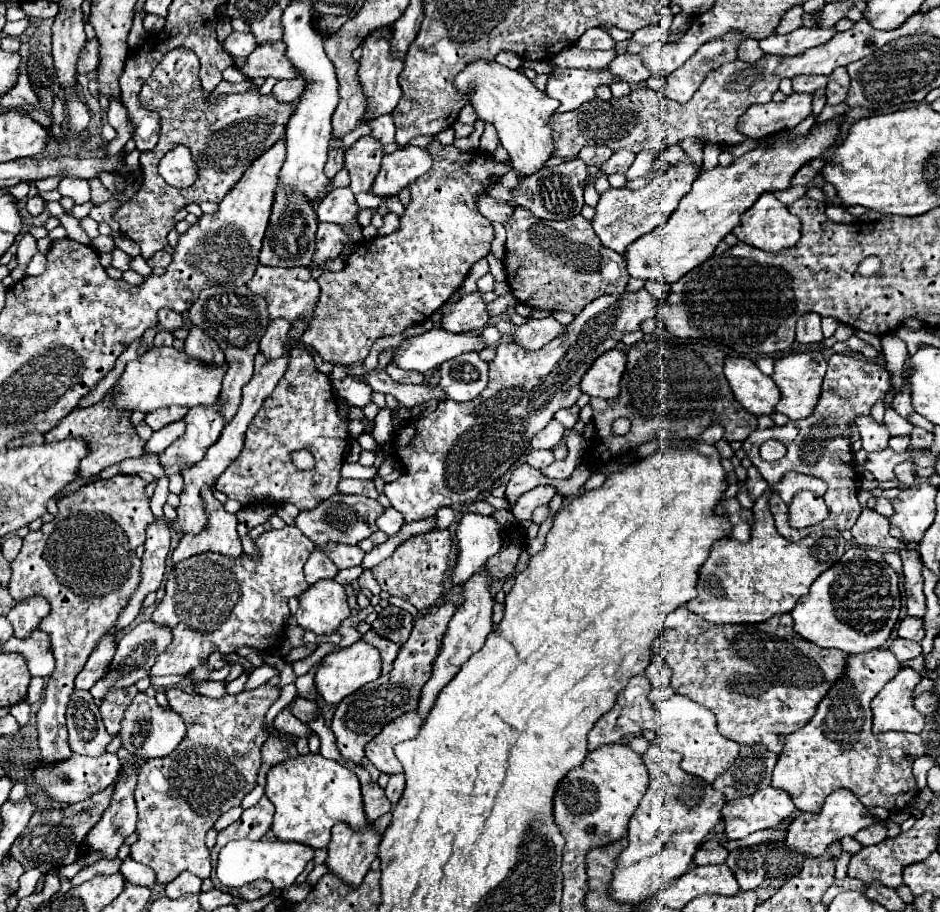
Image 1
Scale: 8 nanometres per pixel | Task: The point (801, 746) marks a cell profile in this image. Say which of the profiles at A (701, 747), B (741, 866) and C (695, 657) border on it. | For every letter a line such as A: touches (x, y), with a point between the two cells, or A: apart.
A: apart
B: apart
C: touches (816, 708)

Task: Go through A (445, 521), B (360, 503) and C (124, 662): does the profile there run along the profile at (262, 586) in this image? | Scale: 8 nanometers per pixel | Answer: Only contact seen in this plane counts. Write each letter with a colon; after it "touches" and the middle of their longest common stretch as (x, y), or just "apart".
A: apart
B: touches (305, 535)
C: touches (163, 649)

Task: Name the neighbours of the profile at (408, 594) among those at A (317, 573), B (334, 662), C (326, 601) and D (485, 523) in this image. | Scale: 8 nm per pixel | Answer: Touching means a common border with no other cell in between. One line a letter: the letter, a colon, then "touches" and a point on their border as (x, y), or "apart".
A: apart
B: apart
C: apart
D: touches (451, 573)

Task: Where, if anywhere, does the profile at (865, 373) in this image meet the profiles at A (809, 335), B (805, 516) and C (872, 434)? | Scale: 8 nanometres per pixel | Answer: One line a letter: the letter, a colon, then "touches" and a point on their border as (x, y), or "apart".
A: apart
B: touches (793, 525)
C: touches (861, 415)

